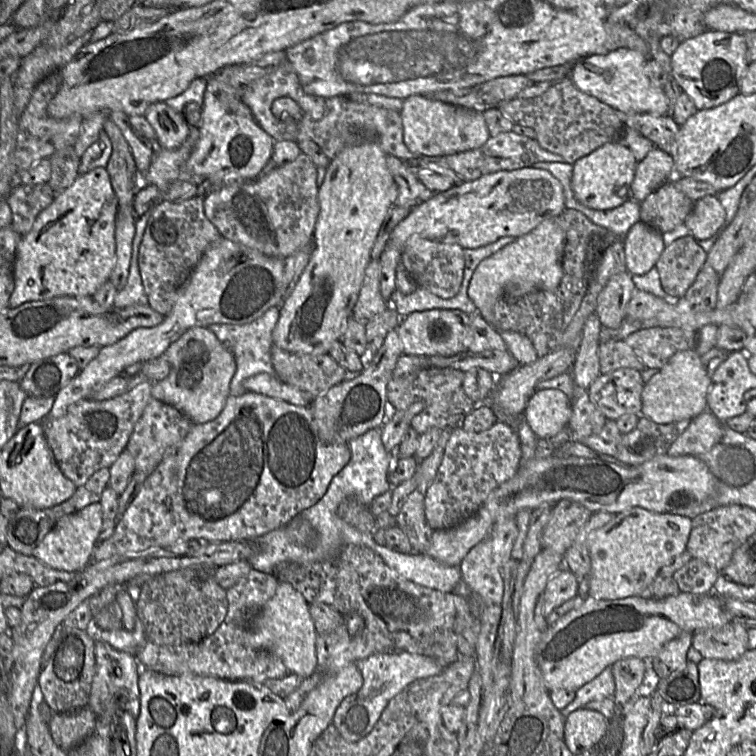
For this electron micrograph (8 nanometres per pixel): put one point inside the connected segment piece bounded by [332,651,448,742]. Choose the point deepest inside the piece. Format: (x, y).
(384, 675)

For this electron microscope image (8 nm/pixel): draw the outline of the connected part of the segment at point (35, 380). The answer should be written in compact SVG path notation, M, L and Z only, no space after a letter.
M64 352L32 363L19 385L27 397L55 397L79 370L76 360Z

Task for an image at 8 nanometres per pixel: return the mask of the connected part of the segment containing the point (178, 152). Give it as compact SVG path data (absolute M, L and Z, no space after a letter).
M189 126L189 129L188 137L179 148L167 150L160 147L154 154L145 175L146 184L155 185L163 194L163 199L169 185L175 180L192 182L196 185L205 180L204 177L190 172L186 167L186 162L200 136L199 127Z

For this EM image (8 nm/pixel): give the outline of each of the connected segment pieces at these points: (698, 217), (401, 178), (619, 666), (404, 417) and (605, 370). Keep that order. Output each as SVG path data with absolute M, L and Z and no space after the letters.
M707 195L695 201L685 224L696 240L709 239L725 221L725 210L717 195Z
M387 154L386 160L387 168L397 185L395 206L415 207L417 204L427 201L435 194L423 185L417 175L407 168L403 160L390 154Z
M637 657L623 658L611 665L615 681L613 699L618 707L636 696L645 675L648 661Z
M422 400L413 402L407 409L396 411L395 414L382 425L382 442L389 452L396 452L404 435L411 427L412 419L425 407Z
M624 340L600 342L599 362L601 374L608 374L619 368L632 368L639 372L646 368Z

